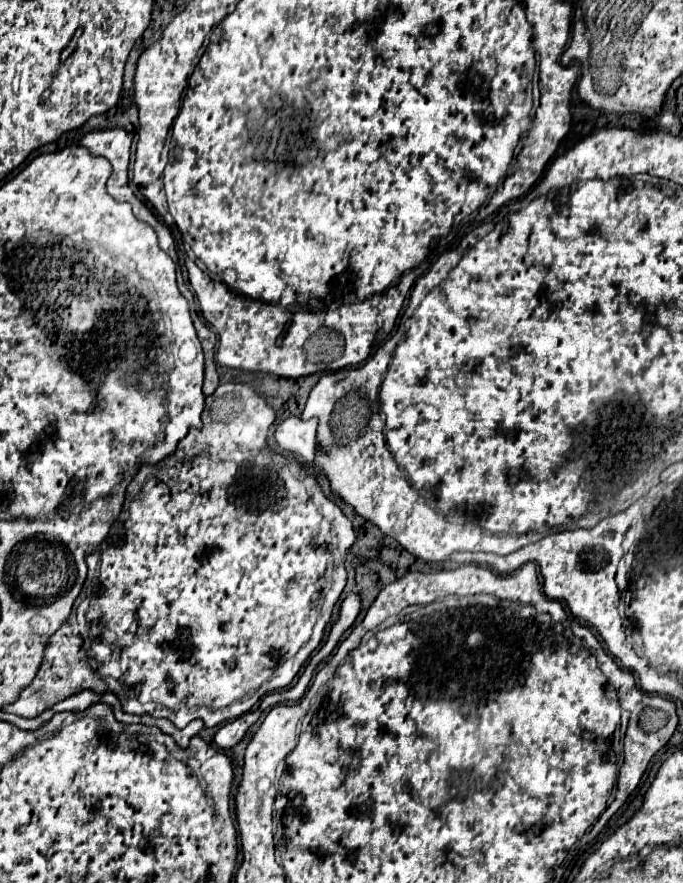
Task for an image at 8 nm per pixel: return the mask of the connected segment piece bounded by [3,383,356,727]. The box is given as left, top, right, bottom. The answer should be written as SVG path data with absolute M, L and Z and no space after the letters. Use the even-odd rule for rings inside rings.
M241 383L219 385L217 391L205 399L201 419L203 429L189 429L185 437L187 457L191 459L179 461L169 455L157 463L149 475L151 479L147 479L141 491L133 495L129 517L123 523L115 523L105 539L99 561L99 593L87 611L91 641L81 637L75 613L71 613L69 619L51 635L35 681L19 693L17 701L5 705L5 711L33 719L55 703L85 689L105 693L107 683L99 677L113 677L129 691L129 697L135 697L141 703L159 703L173 713L177 713L179 707L191 709L195 705L217 709L209 711L201 707L177 715L177 727L183 727L193 719L203 719L205 727L217 727L247 713L259 697L287 687L305 659L317 649L333 607L343 593L343 589L330 589L333 573L339 571L339 567L345 571L345 585L347 582L345 557L356 540L351 520L323 494L313 476L305 475L295 457L269 447L267 431L275 421L275 411L253 387Z

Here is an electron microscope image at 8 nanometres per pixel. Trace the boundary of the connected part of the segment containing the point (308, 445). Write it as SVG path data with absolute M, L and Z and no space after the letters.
M289 417L275 429L277 443L291 451L299 453L307 463L313 463L315 453L319 449L317 443L317 419L301 419L301 417Z

